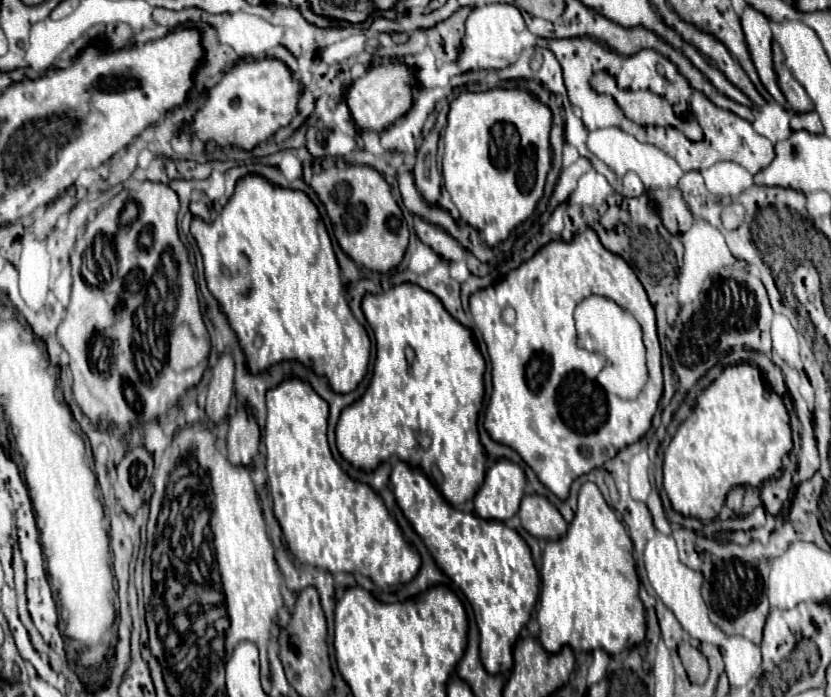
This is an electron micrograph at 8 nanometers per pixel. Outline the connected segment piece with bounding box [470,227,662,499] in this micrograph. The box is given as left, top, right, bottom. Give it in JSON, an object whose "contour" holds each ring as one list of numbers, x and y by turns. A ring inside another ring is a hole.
{"contour":[[586,227,582,233,576,233,570,243,550,241,536,251,536,255,524,261,518,269,512,269,502,281,478,289,470,295,470,313,476,327,482,331,482,337,488,347,492,363,492,395,484,415,484,427,490,437,498,443,504,443,520,453,520,457,536,471,538,479,560,499,568,497,570,485,576,477,588,473,594,467,600,467,604,461,612,459,620,449,630,443,636,443,650,429,652,417,658,409,662,397,662,367,660,367,660,343,656,337,656,315,642,289,638,277,622,257,610,253,598,241,594,229],[590,295,600,295,612,299,618,307,632,313,640,323,646,345,646,367,648,381,642,393,636,399,622,399,612,393,598,393,598,373,606,367,606,357,602,353,590,353,578,345,578,333,574,329,574,309,578,301,584,301],[510,305,516,311,514,325,506,325,500,319,502,309]]}

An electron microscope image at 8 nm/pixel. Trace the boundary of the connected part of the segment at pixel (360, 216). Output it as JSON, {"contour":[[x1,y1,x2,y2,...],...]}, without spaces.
{"contour":[[370,165,330,167,316,173,310,187,326,207,340,247,356,265,384,273,402,261,408,247,408,225,382,173]]}

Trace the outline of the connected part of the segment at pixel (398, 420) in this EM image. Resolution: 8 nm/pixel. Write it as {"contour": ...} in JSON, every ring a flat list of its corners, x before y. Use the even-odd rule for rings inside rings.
{"contour":[[412,283,396,285,380,295,364,295,362,311,376,337,374,375,364,397,340,413,336,425,338,451,354,467,366,471,396,455,408,465,420,467,450,505,462,505,476,495,486,473,486,453,478,435,478,411,484,397,484,357,472,339,472,331,458,325,442,309,442,301,434,293,426,293,426,289],[406,349,414,351,414,361,406,359]]}

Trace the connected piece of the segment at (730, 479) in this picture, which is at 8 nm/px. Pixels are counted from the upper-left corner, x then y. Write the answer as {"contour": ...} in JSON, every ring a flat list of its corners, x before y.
{"contour":[[748,361,728,365,720,373,720,377,700,393,690,417,682,421,676,435,672,437,668,451,664,455,664,489,672,501,672,507,678,513,708,523,720,513,726,501,726,493,732,487,736,485,758,487,762,481,772,477,782,467,782,457,790,449,792,449,790,417,786,413,786,407,782,405,782,397,778,397,766,385,756,365]]}

